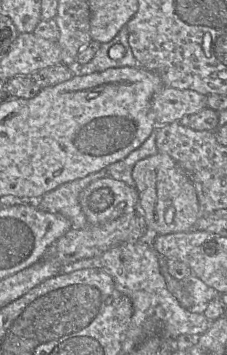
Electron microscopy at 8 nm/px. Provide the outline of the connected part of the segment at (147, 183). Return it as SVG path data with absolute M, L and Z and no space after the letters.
M158 152L139 160L132 170L148 230L153 235L188 232L200 216L199 202L193 182L182 167L168 154Z

